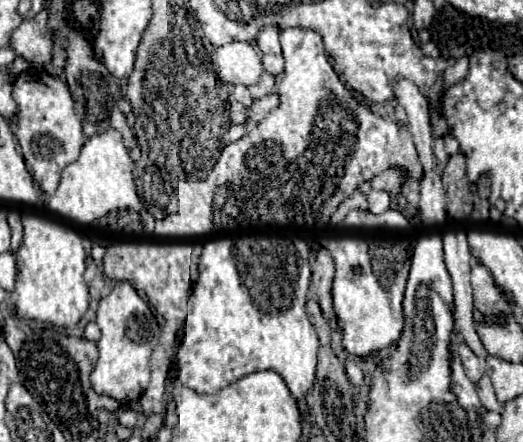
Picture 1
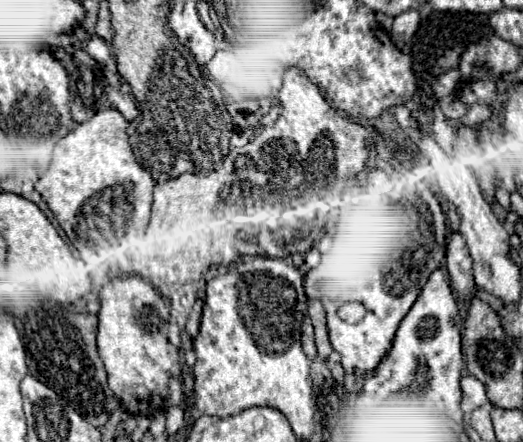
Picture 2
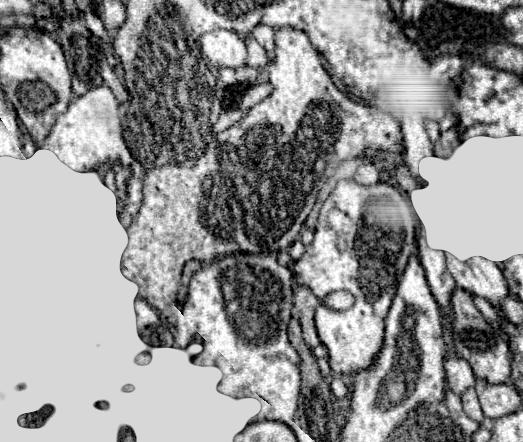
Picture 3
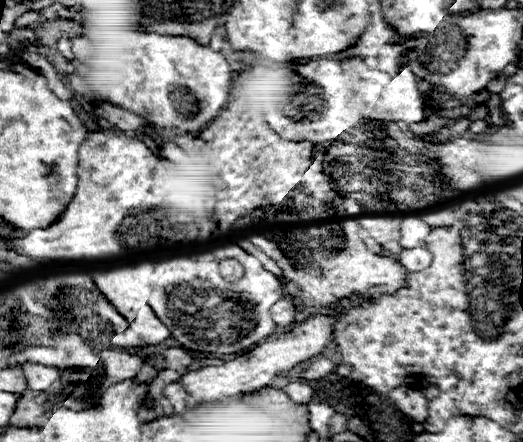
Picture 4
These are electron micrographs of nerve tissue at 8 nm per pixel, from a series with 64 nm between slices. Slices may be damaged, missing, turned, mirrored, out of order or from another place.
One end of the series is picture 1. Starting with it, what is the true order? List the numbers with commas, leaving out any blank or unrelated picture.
1, 3, 2, 4

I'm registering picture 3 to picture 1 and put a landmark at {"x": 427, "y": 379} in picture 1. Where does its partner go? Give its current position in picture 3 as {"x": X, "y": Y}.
{"x": 413, "y": 397}

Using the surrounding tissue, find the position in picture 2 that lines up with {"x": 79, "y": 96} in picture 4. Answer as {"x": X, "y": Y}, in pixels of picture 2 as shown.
{"x": 179, "y": 430}

